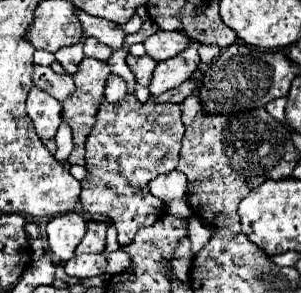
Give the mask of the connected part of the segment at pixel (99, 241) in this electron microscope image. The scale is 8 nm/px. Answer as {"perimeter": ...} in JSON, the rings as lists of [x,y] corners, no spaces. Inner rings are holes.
{"perimeter":[[[88,220],[88,230],[86,236],[82,238],[82,242],[76,248],[76,254],[86,254],[86,252],[102,252],[106,246],[106,224],[104,222],[94,222]]]}

